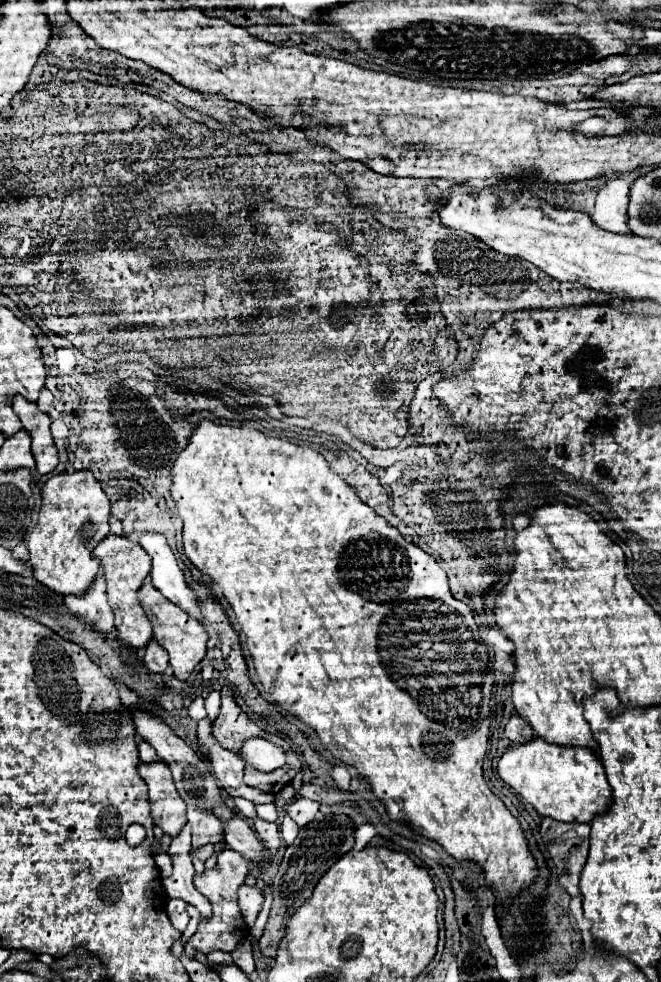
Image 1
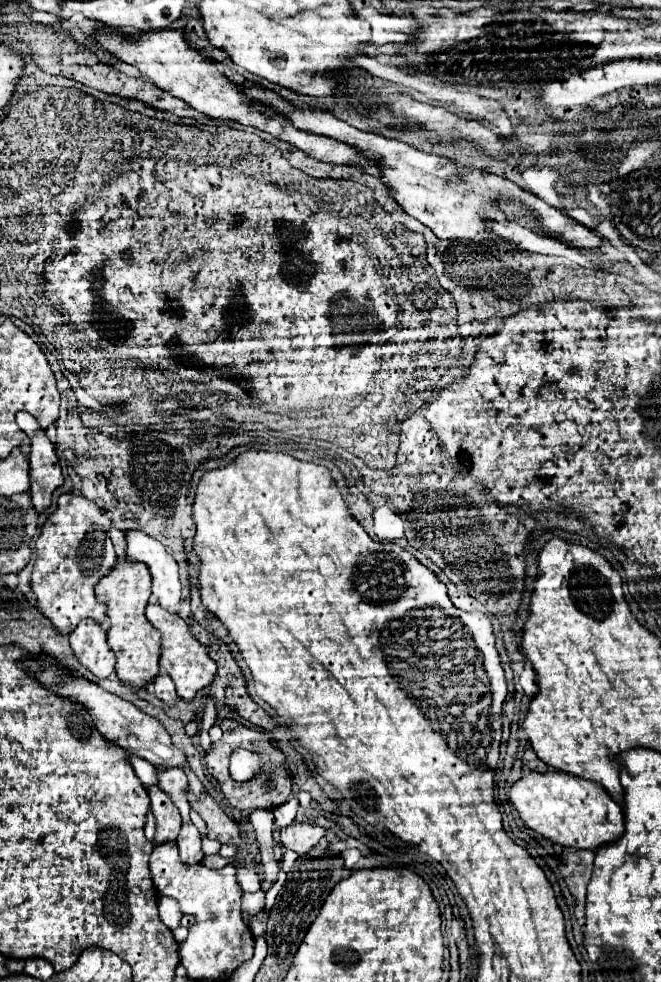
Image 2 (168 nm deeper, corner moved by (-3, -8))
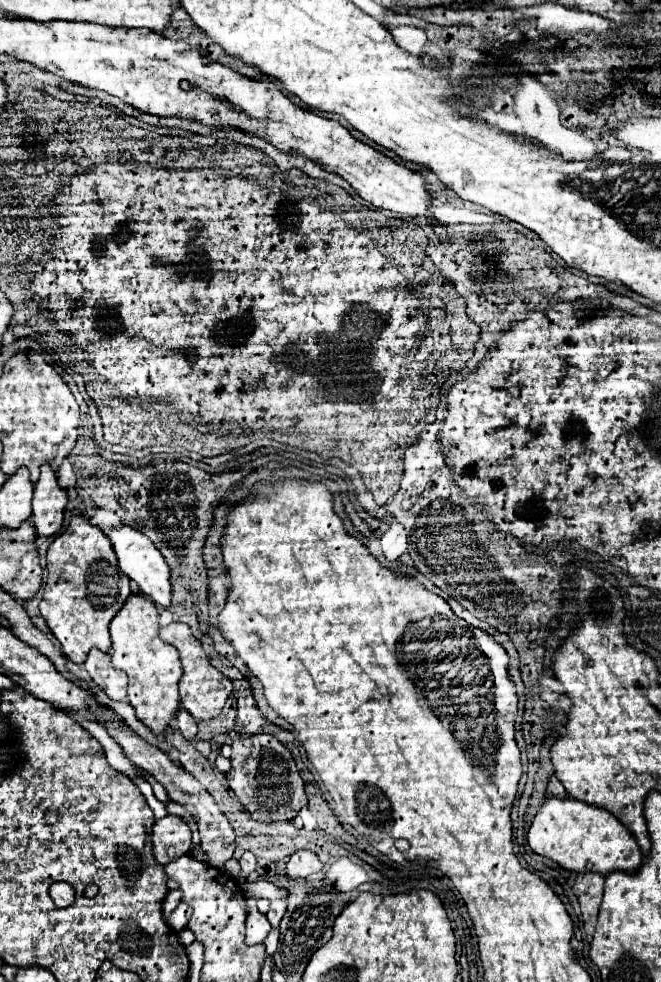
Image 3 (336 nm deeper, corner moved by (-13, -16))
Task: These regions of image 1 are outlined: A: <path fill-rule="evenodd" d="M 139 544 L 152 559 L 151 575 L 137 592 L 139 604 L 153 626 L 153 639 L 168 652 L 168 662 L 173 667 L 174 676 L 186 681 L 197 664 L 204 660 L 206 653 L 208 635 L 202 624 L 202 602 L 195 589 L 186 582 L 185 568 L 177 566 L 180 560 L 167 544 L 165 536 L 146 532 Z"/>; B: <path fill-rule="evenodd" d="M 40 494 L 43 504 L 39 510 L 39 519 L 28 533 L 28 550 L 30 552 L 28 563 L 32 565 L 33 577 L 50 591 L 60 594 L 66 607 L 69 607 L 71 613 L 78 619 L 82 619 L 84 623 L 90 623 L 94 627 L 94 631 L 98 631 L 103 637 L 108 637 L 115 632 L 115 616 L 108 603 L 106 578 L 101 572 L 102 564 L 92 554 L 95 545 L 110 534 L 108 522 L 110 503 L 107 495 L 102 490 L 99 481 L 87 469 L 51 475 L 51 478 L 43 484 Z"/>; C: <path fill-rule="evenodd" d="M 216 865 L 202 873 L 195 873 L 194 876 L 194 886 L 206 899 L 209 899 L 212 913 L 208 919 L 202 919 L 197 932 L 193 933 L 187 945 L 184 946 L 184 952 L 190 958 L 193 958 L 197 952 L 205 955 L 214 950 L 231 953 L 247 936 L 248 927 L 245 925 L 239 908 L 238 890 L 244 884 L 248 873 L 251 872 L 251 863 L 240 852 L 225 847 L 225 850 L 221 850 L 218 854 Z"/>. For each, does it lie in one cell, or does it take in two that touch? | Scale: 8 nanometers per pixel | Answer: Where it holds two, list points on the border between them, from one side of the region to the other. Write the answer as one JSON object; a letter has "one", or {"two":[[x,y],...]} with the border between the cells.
{"A":{"two":[[148,578],[151,584],[172,603],[201,621]]},"B":{"two":[[100,572],[82,594],[65,594],[62,597]]},"C":"one"}

